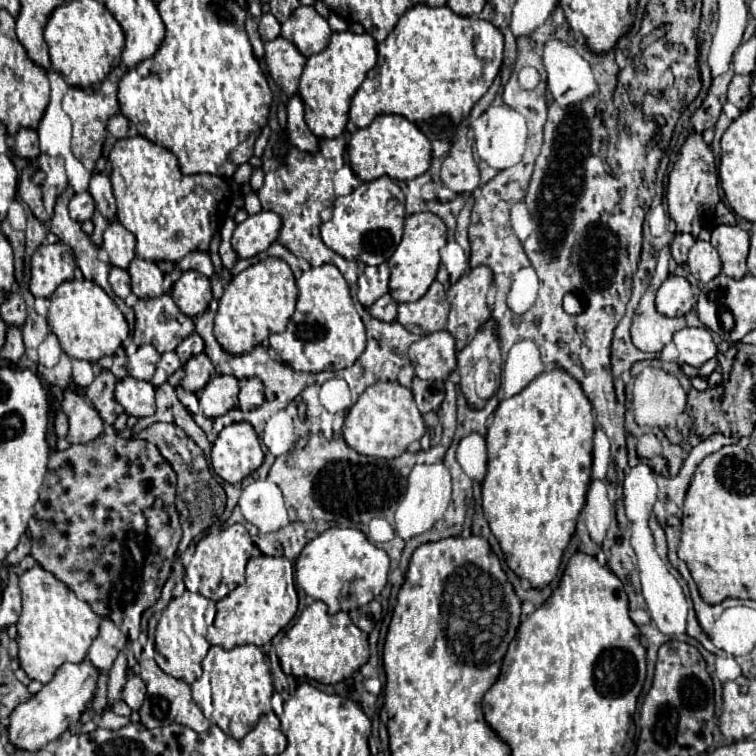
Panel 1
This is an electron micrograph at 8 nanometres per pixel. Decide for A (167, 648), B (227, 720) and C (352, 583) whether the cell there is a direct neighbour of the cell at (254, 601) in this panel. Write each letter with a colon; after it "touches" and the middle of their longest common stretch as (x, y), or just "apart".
A: touches (211, 625)
B: touches (233, 647)
C: touches (294, 575)

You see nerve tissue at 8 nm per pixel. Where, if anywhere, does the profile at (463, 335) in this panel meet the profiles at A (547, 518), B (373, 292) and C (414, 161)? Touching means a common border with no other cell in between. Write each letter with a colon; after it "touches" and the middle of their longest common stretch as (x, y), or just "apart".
A: apart
B: apart
C: apart

